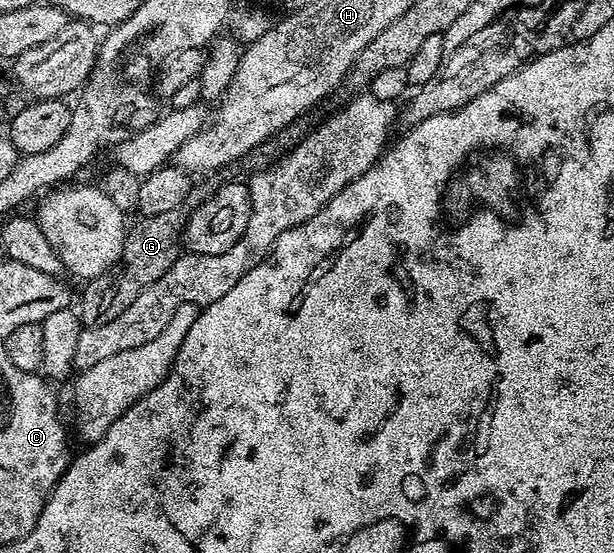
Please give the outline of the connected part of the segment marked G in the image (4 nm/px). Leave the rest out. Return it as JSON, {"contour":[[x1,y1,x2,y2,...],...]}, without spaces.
{"contour":[[216,178,206,179,209,179,206,183,194,182,191,193,187,193,187,201,179,209,170,209,168,213,155,213,138,218,138,223,134,227,132,224,126,230,113,295,100,295,102,284,97,281,89,281,82,286,85,288,81,291,79,314,84,326,98,327,119,317,119,313,123,313,123,309,127,309,127,305,131,305,131,301,135,301,135,297,139,297,139,293,143,293,143,289,147,289,147,285,155,285,155,281,159,281,159,277,163,277,163,273,167,273,167,269,171,269,171,265,175,265,175,261,181,258,183,236,189,214,199,205,203,205,203,201,212,197,219,186,218,180,213,180]]}

